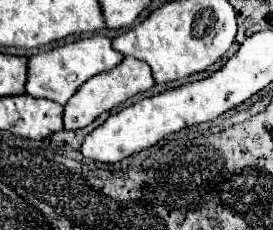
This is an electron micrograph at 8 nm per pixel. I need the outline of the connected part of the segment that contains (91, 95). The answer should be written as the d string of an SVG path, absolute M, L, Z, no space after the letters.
M125 57L115 69L107 71L107 73L99 73L95 77L91 77L89 81L85 81L79 91L69 99L69 103L65 105L65 113L63 113L63 123L65 129L73 131L73 129L83 129L87 127L91 121L95 121L101 113L111 111L113 107L121 105L123 101L127 101L129 97L149 91L155 85L153 75L151 75L151 67L139 59L133 57Z

